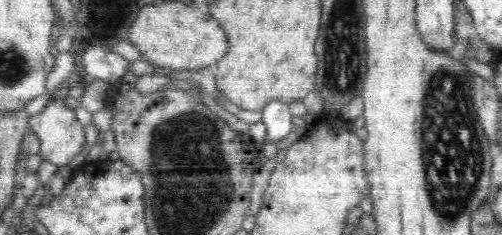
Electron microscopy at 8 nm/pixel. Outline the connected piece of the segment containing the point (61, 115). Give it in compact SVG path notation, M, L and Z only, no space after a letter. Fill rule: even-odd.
M63 89L43 111L28 120L30 130L40 139L41 158L58 167L80 156L86 144L85 126L78 122L75 110L66 107L62 92Z

